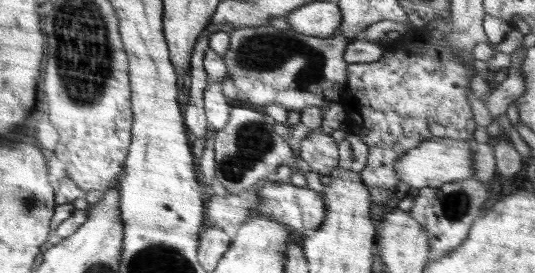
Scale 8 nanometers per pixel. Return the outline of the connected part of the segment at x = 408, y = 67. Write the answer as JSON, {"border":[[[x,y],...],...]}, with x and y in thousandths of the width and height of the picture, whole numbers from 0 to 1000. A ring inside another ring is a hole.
{"border":[[[774,106],[753,125],[751,139],[748,179],[721,190],[714,216],[650,238],[650,304],[637,352],[637,374],[649,407],[645,465],[679,509],[690,546],[686,593],[671,637],[679,641],[680,670],[693,696],[695,744],[708,755],[718,744],[731,769],[738,762],[738,740],[746,725],[740,703],[748,667],[738,623],[742,582],[807,505],[879,513],[890,473],[886,421],[871,355],[882,297],[879,267],[886,245],[879,245],[879,231],[886,223],[886,205],[879,209],[879,198],[839,168],[834,147],[811,143],[796,106]]]}

